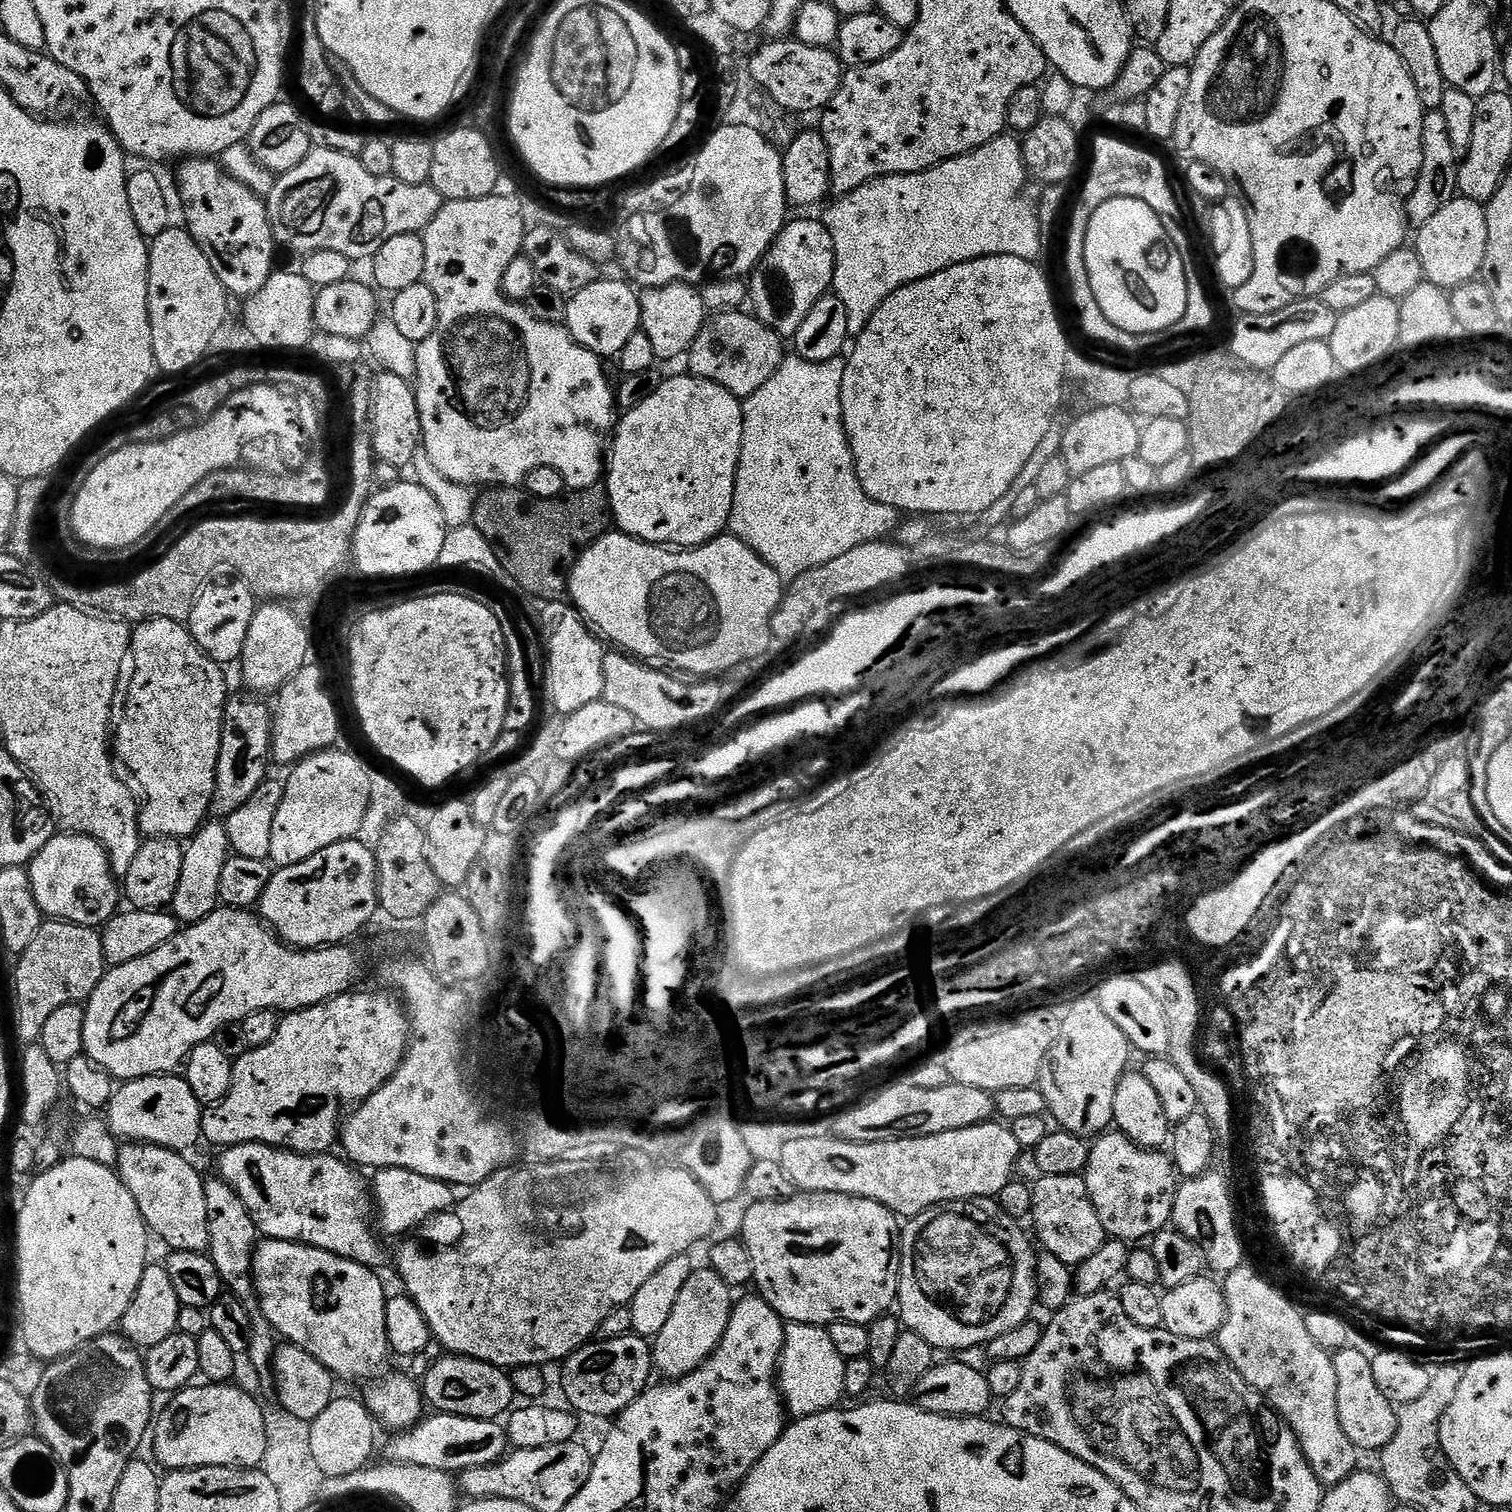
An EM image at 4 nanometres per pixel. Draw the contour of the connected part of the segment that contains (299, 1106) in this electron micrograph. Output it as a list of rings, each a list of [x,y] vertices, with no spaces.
[[[381,990],[382,992],[356,991],[346,991],[318,1006],[310,1006],[297,1012],[287,1013],[280,1021],[278,1034],[274,1034],[274,1038],[270,1038],[270,1042],[266,1042],[266,1046],[249,1048],[246,1054],[237,1058],[232,1066],[232,1081],[226,1098],[222,1098],[219,1104],[215,1106],[208,1106],[203,1109],[202,1126],[200,1127],[203,1139],[205,1141],[209,1140],[212,1144],[220,1144],[219,1146],[250,1143],[269,1144],[271,1148],[287,1148],[288,1151],[300,1152],[303,1156],[331,1153],[333,1151],[332,1143],[334,1145],[337,1143],[338,1133],[341,1131],[342,1121],[345,1119],[346,1113],[370,1099],[391,1078],[404,1060],[404,1054],[409,1045],[408,1018],[405,1016],[403,1003],[395,995],[384,990]]]

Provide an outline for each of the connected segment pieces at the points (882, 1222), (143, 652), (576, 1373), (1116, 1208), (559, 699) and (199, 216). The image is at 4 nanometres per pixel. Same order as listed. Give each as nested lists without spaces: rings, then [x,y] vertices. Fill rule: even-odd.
[[[800,1192],[789,1200],[747,1206],[742,1239],[750,1250],[750,1262],[754,1262],[754,1288],[784,1321],[827,1326],[841,1320],[867,1326],[897,1303],[902,1228],[896,1213],[886,1206],[841,1192]]]
[[[154,618],[142,620],[135,625],[132,633],[132,646],[130,649],[130,676],[132,681],[128,684],[128,697],[124,700],[124,713],[119,713],[118,723],[114,728],[114,752],[119,763],[129,768],[136,775],[140,788],[144,791],[144,800],[139,805],[140,831],[148,838],[163,838],[166,840],[183,841],[185,838],[195,836],[196,831],[209,819],[212,810],[212,799],[216,789],[216,771],[218,770],[218,754],[220,753],[220,739],[224,725],[224,707],[228,704],[230,689],[224,681],[225,669],[216,664],[200,649],[198,642],[194,642],[192,633],[179,620],[170,618]]]
[[[629,1334],[622,1338],[614,1338],[613,1340],[597,1340],[579,1348],[572,1356],[563,1361],[560,1372],[560,1384],[564,1387],[564,1396],[567,1407],[573,1413],[584,1416],[609,1416],[615,1418],[626,1410],[626,1406],[630,1406],[642,1395],[650,1386],[648,1380],[654,1376],[654,1365],[652,1362],[652,1344],[643,1336]]]
[[[1109,1130],[1095,1137],[1082,1175],[1090,1202],[1094,1202],[1098,1219],[1111,1239],[1144,1242],[1169,1227],[1178,1173],[1167,1151],[1143,1148],[1120,1131]]]
[[[548,602],[543,608],[540,624],[544,627],[544,648],[548,651],[548,661],[544,664],[542,696],[548,699],[553,713],[565,717],[603,697],[606,648],[600,645],[601,637],[585,623],[571,603]]]
[[[188,158],[180,166],[180,196],[184,199],[189,234],[198,242],[202,254],[210,258],[210,266],[214,266],[214,274],[218,274],[227,292],[241,298],[258,294],[272,277],[272,255],[278,252],[267,203],[254,190],[229,176],[215,159]]]

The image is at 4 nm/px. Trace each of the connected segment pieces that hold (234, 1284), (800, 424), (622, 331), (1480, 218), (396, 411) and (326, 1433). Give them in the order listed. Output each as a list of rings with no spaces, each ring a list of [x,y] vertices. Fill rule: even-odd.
[[[219,1178],[209,1179],[205,1183],[206,1218],[208,1219],[208,1247],[214,1266],[218,1266],[218,1274],[222,1278],[225,1289],[231,1295],[244,1301],[249,1310],[258,1304],[256,1283],[252,1280],[252,1254],[256,1251],[258,1233],[256,1223],[246,1210],[246,1202],[236,1193],[234,1188]]]
[[[795,354],[789,355],[770,382],[743,401],[742,450],[727,531],[746,542],[785,582],[796,580],[806,574],[806,570],[826,566],[826,562],[834,562],[834,558],[842,558],[842,554],[854,550],[854,546],[891,537],[902,523],[902,514],[897,508],[874,502],[874,498],[862,490],[862,482],[858,482],[840,401],[844,366],[845,361],[840,358],[810,362]]]
[[[627,279],[596,280],[586,290],[578,290],[568,297],[568,309],[564,324],[568,333],[586,350],[607,358],[619,357],[622,346],[640,331],[640,292]]]
[[[1457,195],[1456,199],[1446,202],[1430,222],[1419,225],[1414,241],[1418,258],[1422,258],[1424,279],[1429,284],[1451,290],[1469,284],[1481,275],[1486,258],[1486,214],[1485,205],[1467,200]]]
[[[381,371],[372,382],[372,441],[377,461],[407,469],[421,451],[421,430],[415,387],[403,376]]]
[[[348,1396],[342,1397],[341,1400],[340,1397],[333,1398],[330,1406],[326,1406],[326,1410],[322,1410],[322,1414],[318,1414],[318,1418],[311,1421],[311,1425],[310,1450],[314,1453],[314,1458],[325,1478],[363,1472],[369,1467],[373,1459],[372,1451],[375,1448],[377,1451],[378,1448],[378,1440],[376,1444],[378,1425],[363,1399],[351,1400]]]

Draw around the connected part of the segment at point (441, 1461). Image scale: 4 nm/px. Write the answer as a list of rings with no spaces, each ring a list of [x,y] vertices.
[[[449,1412],[428,1414],[415,1428],[392,1434],[382,1444],[383,1459],[389,1464],[430,1466],[430,1470],[442,1470],[459,1474],[474,1466],[490,1466],[504,1459],[509,1451],[508,1433],[503,1423],[496,1420],[479,1420],[455,1416]]]

